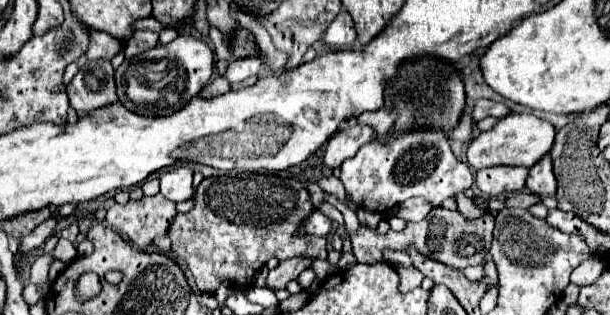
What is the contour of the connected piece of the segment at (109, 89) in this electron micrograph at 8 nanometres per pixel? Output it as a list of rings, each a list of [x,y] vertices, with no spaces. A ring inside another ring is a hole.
[[[109,59],[85,61],[73,81],[67,85],[71,107],[77,113],[89,113],[97,107],[105,107],[117,101],[113,67]]]

